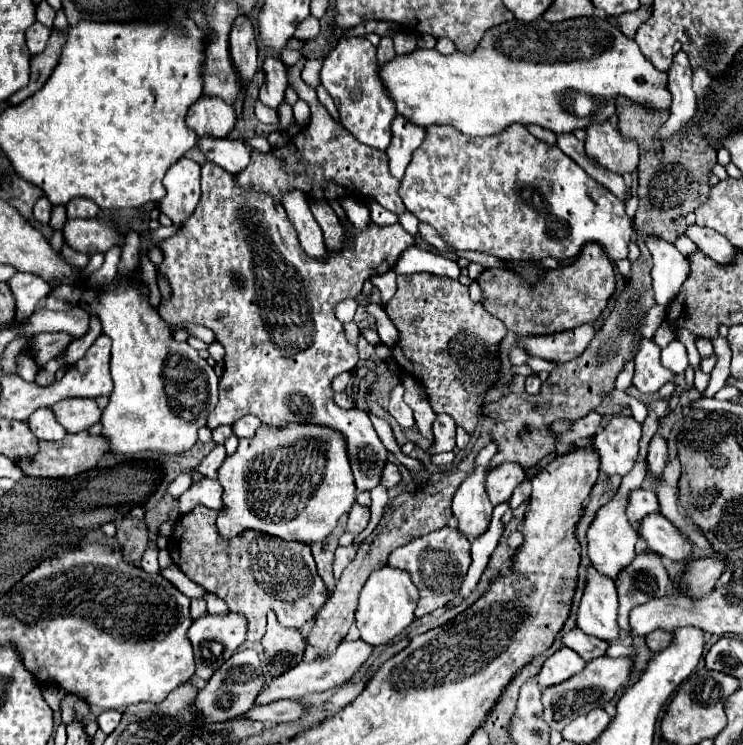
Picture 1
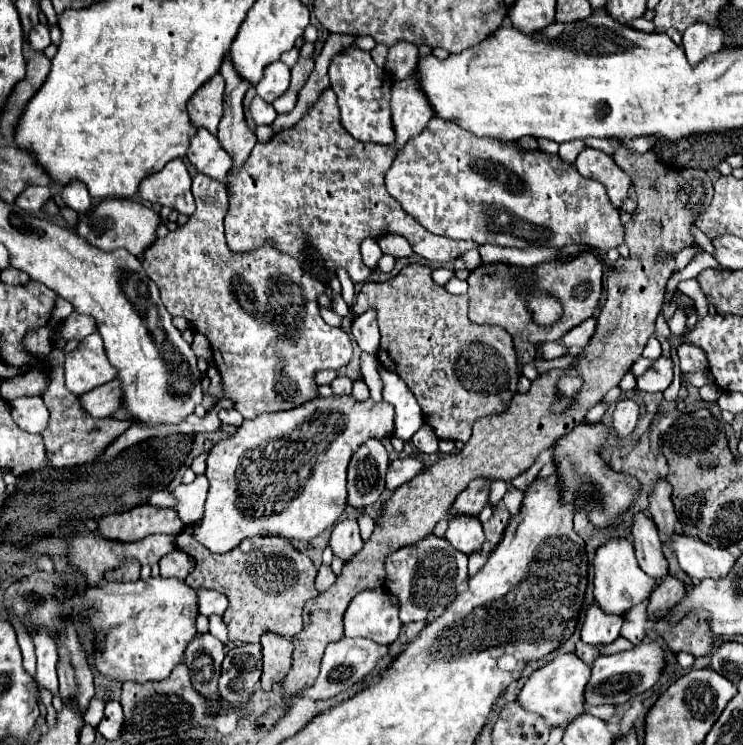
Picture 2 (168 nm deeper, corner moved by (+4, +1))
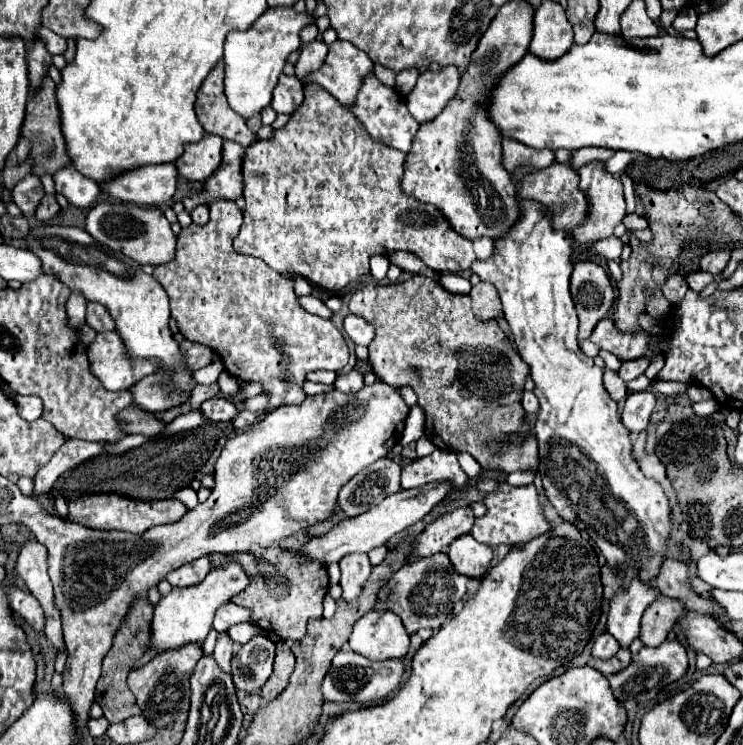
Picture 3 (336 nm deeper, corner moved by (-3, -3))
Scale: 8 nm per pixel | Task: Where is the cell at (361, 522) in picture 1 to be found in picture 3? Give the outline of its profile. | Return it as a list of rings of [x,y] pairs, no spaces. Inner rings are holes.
[[[353,553],[353,555],[343,557],[339,567],[341,567],[339,585],[343,589],[341,599],[351,603],[361,595],[361,589],[365,587],[365,581],[369,579],[369,573],[371,573],[369,557],[363,553]]]

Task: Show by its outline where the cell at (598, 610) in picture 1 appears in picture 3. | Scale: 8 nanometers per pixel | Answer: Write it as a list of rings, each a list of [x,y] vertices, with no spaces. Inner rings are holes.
[[[603,633],[603,635],[599,635],[595,639],[595,645],[593,645],[593,657],[595,659],[605,661],[609,657],[615,657],[617,651],[619,651],[619,645],[617,645],[617,641],[609,633]]]

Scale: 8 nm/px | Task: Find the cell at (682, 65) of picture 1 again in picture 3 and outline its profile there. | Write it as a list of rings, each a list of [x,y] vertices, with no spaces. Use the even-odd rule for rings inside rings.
[[[615,151],[615,155],[611,157],[611,159],[607,159],[607,161],[603,161],[603,167],[609,171],[609,173],[613,173],[613,175],[619,175],[627,165],[629,165],[629,161],[633,159],[633,155],[631,153],[621,153],[621,151]]]

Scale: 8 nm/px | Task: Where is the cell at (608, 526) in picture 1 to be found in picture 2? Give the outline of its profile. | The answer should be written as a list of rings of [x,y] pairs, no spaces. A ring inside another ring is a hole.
[[[610,537],[604,545],[600,545],[596,549],[596,557],[594,557],[594,597],[606,613],[624,615],[626,609],[644,601],[658,583],[660,583],[658,579],[652,579],[650,575],[646,575],[640,569],[638,561],[634,557],[632,541],[628,541],[626,537]]]

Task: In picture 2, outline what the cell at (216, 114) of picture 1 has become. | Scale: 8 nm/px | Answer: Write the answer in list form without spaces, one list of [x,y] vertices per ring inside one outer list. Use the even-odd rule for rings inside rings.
[[[216,73],[188,101],[190,121],[196,127],[204,127],[212,135],[216,135],[218,133],[218,123],[222,119],[222,95],[224,95],[224,81]]]

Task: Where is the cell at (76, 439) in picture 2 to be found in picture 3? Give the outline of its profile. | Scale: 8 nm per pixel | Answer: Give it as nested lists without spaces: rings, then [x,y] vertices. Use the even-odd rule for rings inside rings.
[[[129,405],[127,409],[123,409],[117,415],[117,421],[121,423],[121,429],[127,435],[139,433],[139,435],[145,435],[145,437],[153,437],[153,435],[161,435],[167,427],[165,421],[157,419],[157,415],[145,413],[143,409],[137,409],[137,405]]]

